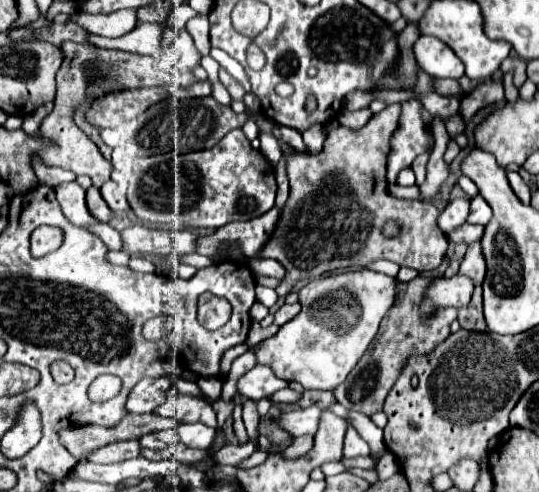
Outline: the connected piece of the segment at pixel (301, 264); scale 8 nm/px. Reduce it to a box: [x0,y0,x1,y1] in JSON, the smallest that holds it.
[258,103,448,295]

